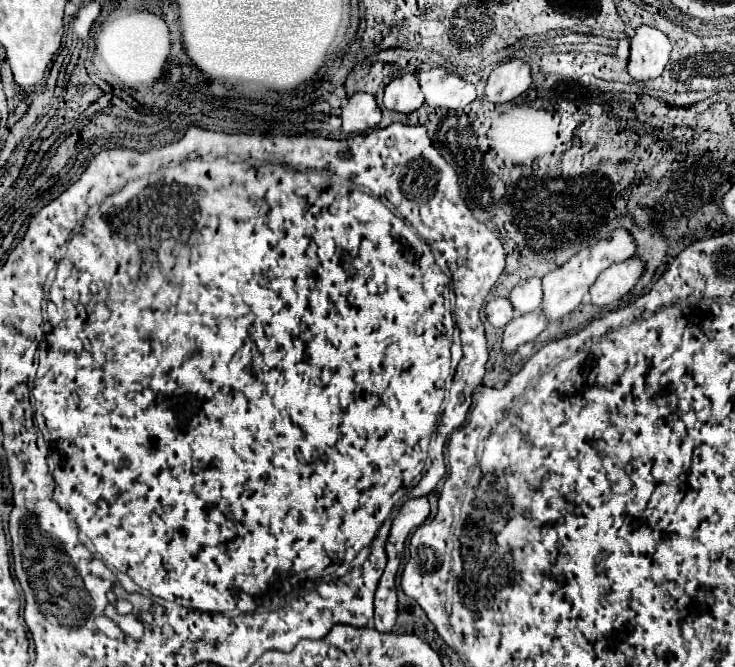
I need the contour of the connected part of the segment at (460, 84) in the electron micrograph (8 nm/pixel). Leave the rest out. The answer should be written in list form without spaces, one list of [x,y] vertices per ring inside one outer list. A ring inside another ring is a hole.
[[[430,69],[420,73],[420,89],[430,107],[462,109],[476,99],[476,87],[466,83],[458,75],[448,73],[446,69]]]

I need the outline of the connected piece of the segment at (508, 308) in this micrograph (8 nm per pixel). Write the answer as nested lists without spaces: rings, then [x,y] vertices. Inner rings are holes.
[[[490,299],[486,303],[484,313],[486,313],[486,319],[494,327],[506,327],[514,317],[514,309],[512,309],[512,303],[508,299]]]

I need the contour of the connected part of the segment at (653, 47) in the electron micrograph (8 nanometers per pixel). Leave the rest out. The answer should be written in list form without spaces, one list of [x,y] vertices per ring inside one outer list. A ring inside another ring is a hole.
[[[648,25],[638,27],[630,39],[628,73],[636,81],[656,79],[670,61],[670,51],[670,41],[662,31]]]

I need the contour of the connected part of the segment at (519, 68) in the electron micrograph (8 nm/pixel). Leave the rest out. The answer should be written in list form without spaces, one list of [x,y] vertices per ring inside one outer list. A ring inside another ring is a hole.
[[[518,59],[500,63],[488,77],[486,99],[492,103],[508,103],[520,97],[530,87],[530,65]]]

